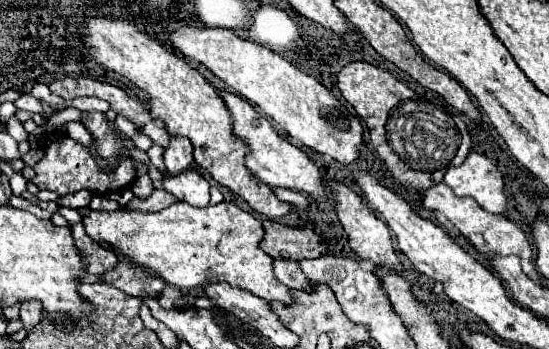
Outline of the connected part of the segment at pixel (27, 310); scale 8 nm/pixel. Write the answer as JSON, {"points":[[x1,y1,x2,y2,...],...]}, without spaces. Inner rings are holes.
{"points":[[31,300,21,306,21,320,23,320,27,332,31,332,41,322,41,318,43,318,43,308,39,306,39,302]]}

